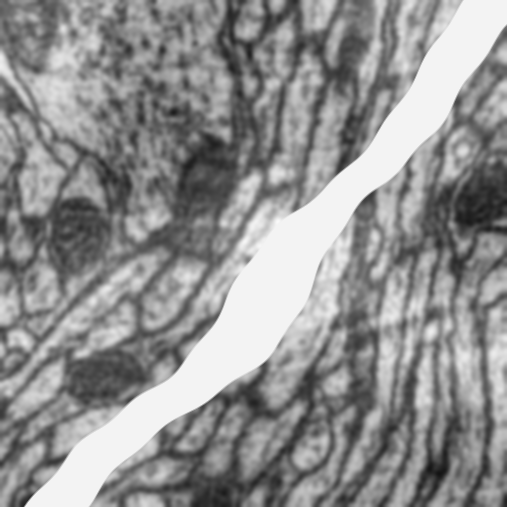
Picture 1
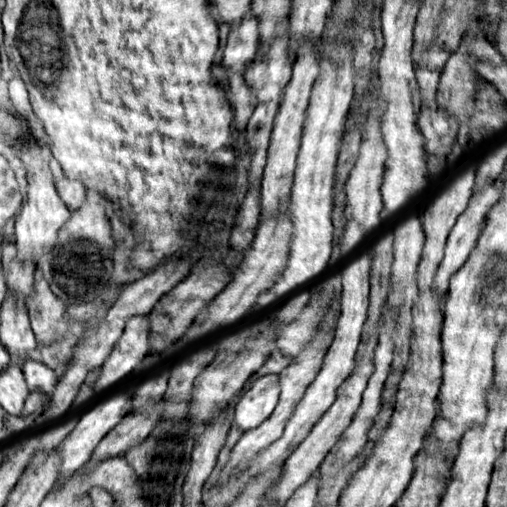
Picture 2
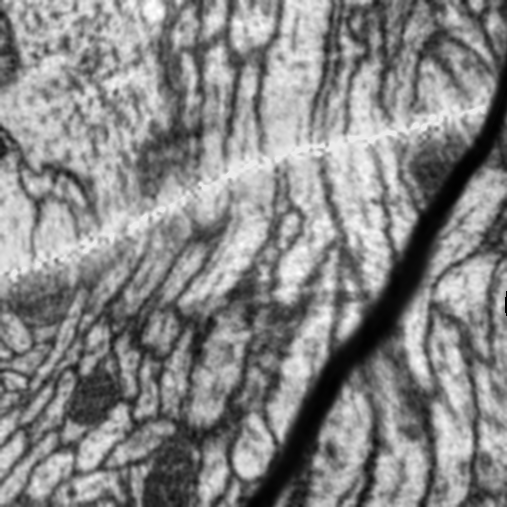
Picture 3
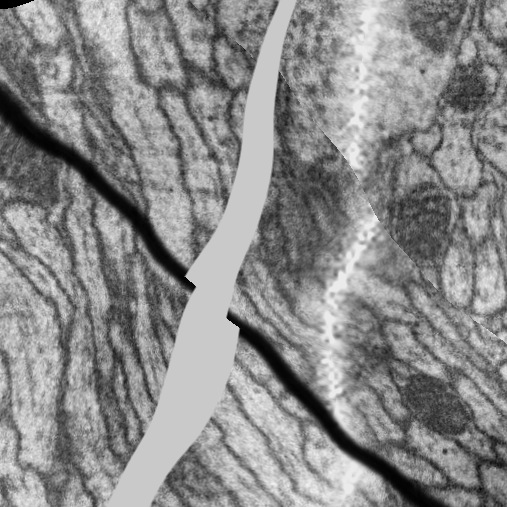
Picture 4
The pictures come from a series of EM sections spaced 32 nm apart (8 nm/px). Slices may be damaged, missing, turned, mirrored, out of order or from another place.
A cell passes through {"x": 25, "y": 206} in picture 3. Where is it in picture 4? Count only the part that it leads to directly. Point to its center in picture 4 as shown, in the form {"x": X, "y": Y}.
{"x": 452, "y": 153}

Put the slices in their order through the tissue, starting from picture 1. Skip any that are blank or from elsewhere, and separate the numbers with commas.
1, 2, 4, 3

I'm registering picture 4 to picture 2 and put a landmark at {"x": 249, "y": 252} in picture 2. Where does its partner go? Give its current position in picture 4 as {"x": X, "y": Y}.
{"x": 272, "y": 279}

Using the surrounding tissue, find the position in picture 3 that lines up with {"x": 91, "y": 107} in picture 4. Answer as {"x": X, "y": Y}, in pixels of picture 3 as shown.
{"x": 339, "y": 70}

